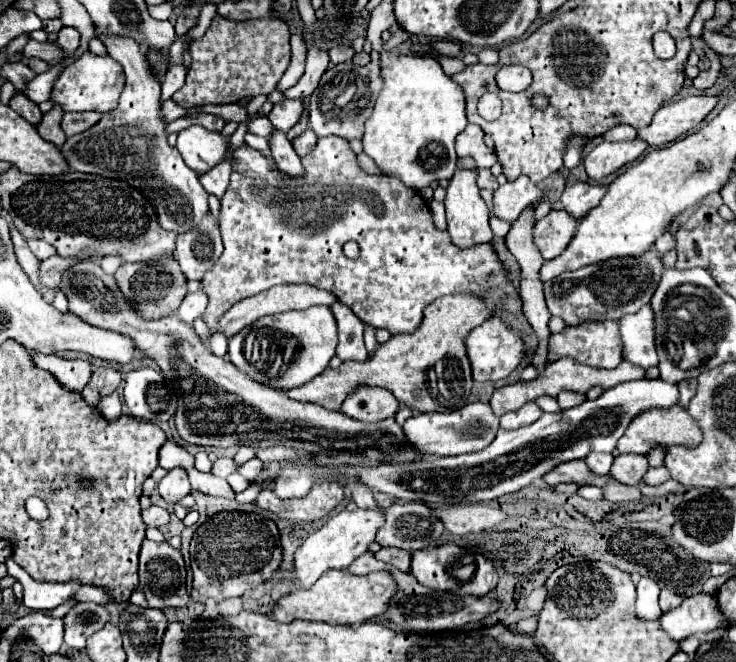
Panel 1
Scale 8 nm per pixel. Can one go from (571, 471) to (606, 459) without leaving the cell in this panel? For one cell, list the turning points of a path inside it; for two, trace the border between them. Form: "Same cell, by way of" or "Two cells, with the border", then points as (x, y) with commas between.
Two cells, with the border (584, 459), (585, 464), (587, 464), (587, 468), (589, 468), (589, 470), (594, 475), (610, 475)

